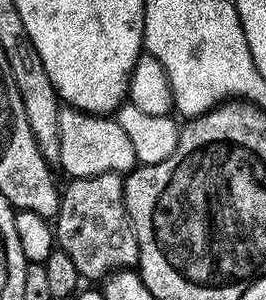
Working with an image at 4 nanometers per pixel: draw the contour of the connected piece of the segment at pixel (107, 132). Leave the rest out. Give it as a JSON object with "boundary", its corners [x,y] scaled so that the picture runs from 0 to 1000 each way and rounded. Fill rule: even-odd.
{"boundary":[[[241,353],[222,373],[222,440],[229,443],[229,510],[218,547],[256,570],[267,597],[350,590],[429,570],[474,577],[508,567],[515,533],[500,480],[455,430],[444,393],[395,383],[338,383],[282,357]]]}

